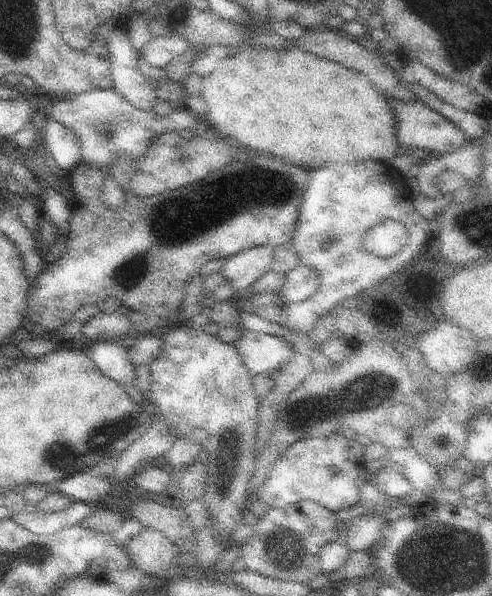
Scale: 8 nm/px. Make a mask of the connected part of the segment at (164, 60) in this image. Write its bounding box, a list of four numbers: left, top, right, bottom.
[141,34,189,68]

